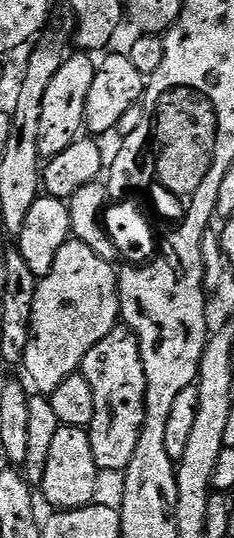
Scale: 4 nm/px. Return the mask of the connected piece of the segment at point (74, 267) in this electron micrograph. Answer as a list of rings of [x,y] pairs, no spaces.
[[[71,239],[56,251],[56,263],[52,263],[52,271],[47,277],[37,282],[34,291],[34,301],[30,304],[29,332],[32,334],[30,344],[26,346],[22,355],[21,368],[26,369],[30,376],[29,384],[35,385],[37,392],[49,395],[82,367],[84,355],[104,339],[119,324],[120,310],[118,308],[118,273],[111,262],[98,257],[88,243]]]

